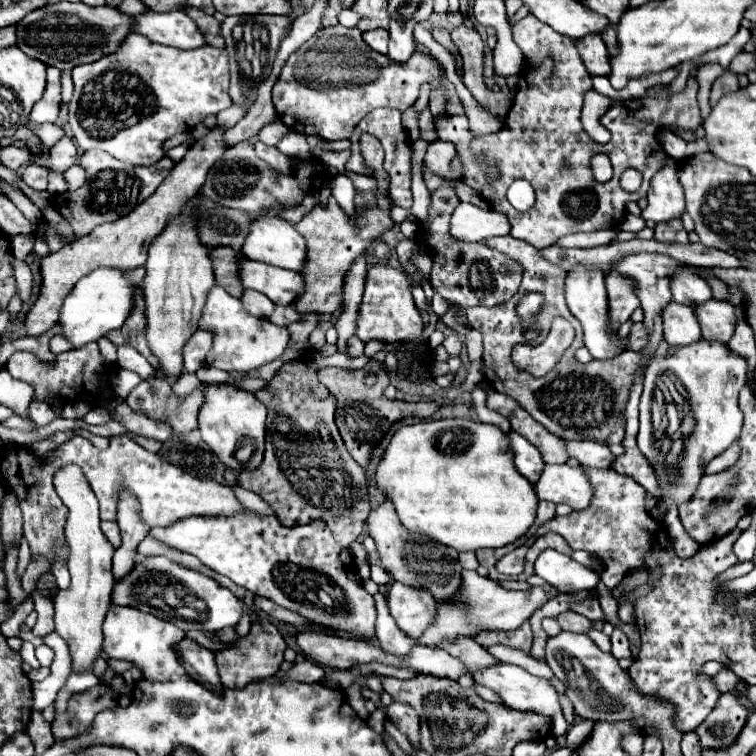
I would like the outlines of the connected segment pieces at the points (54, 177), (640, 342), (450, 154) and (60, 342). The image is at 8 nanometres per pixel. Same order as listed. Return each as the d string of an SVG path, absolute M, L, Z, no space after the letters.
M48 173L48 193L50 195L58 195L58 193L64 193L68 187L66 187L66 179L62 173Z
M638 323L638 327L634 325L630 335L628 335L628 349L630 351L640 351L646 345L644 341L646 341L646 329L644 329L642 323Z
M436 139L436 141L432 141L428 145L428 153L426 153L424 163L426 163L426 167L430 171L446 177L448 181L458 181L460 177L450 169L450 161L454 159L454 155L456 155L456 149L454 149L454 145L450 141Z
M56 335L51 340L50 350L55 355L73 349L74 347L72 347L72 345L70 345L70 343L68 343L68 341L66 341L61 335Z

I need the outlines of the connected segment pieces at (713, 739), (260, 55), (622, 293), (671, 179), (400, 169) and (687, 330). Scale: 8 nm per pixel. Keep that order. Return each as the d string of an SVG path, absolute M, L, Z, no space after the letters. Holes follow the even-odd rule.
M722 693L714 711L706 717L704 723L696 727L702 749L730 745L746 723L748 713L750 711L738 703L734 693Z
M256 15L256 17L226 17L222 21L220 33L226 41L226 51L230 55L230 97L234 103L250 107L256 97L256 87L272 67L274 55L280 47L280 41L290 29L288 17L272 17L272 15ZM242 29L242 37L236 39L234 31Z
M616 271L606 275L606 289L608 289L608 327L618 331L624 325L636 307L640 307L640 299L632 293L632 281L620 277Z
M668 161L654 175L652 185L648 189L648 207L642 211L644 219L652 219L656 223L668 223L672 219L680 219L684 213L684 189L676 177L676 161Z
M374 109L370 111L352 131L352 137L350 137L350 159L346 161L346 169L350 171L358 171L358 173L366 173L366 167L364 167L364 161L362 161L362 153L360 153L360 147L358 147L358 139L362 133L372 133L380 139L384 151L386 151L386 159L384 159L384 169L388 171L388 181L390 181L390 189L388 189L388 195L392 199L394 205L398 207L404 207L404 209L410 209L412 207L412 141L406 133L406 129L402 127L402 117L400 117L400 111L396 109Z
M670 301L662 309L662 325L664 325L664 339L670 347L690 345L694 341L700 341L702 337L692 307L676 305L676 301Z

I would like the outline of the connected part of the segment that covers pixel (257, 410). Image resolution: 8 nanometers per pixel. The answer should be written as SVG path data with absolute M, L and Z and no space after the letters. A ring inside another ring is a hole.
M208 383L204 387L204 405L200 407L198 413L198 429L202 433L202 441L212 449L212 453L218 455L218 459L232 467L232 469L254 469L262 463L264 457L264 435L266 435L266 405L260 403L256 399L254 393L242 391L234 385L226 385L226 383ZM240 439L254 439L256 441L256 451L252 453L252 457L248 459L246 465L242 465L236 459L236 449L238 449L238 441Z

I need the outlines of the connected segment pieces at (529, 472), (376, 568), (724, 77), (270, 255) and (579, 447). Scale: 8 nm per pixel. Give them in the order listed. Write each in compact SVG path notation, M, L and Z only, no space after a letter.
M516 431L506 433L506 437L510 441L510 447L514 453L514 465L516 465L518 473L524 475L530 483L536 483L542 473L540 469L544 467L540 451L534 445L530 445L524 437L520 437Z
M371 565L370 578L378 585L388 585L391 581L390 575L379 565Z
M726 69L716 81L714 81L714 85L712 85L712 93L710 93L710 105L714 105L722 95L726 95L726 93L732 93L732 91L736 91L740 85L738 85L738 75L734 73L734 71L730 71L730 69Z
M264 209L258 213L258 219L252 221L248 237L242 245L242 253L254 261L262 261L262 263L290 269L290 271L300 271L306 261L306 243L288 221L278 217L274 209Z
M564 441L570 457L578 459L578 463L586 467L610 467L614 455L608 445L596 441Z

